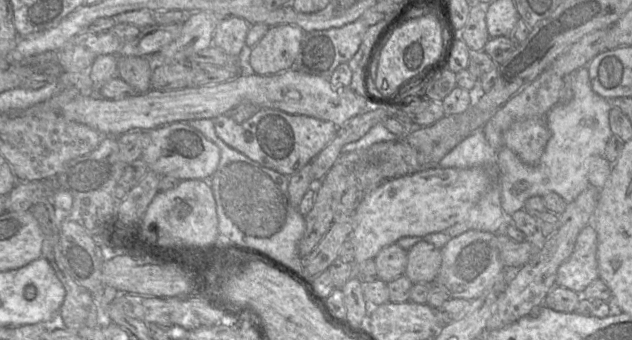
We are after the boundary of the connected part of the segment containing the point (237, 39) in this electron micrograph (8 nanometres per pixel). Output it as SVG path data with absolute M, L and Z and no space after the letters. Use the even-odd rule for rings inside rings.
M238 16L224 17L213 34L213 45L226 53L239 56L245 43L250 24Z

